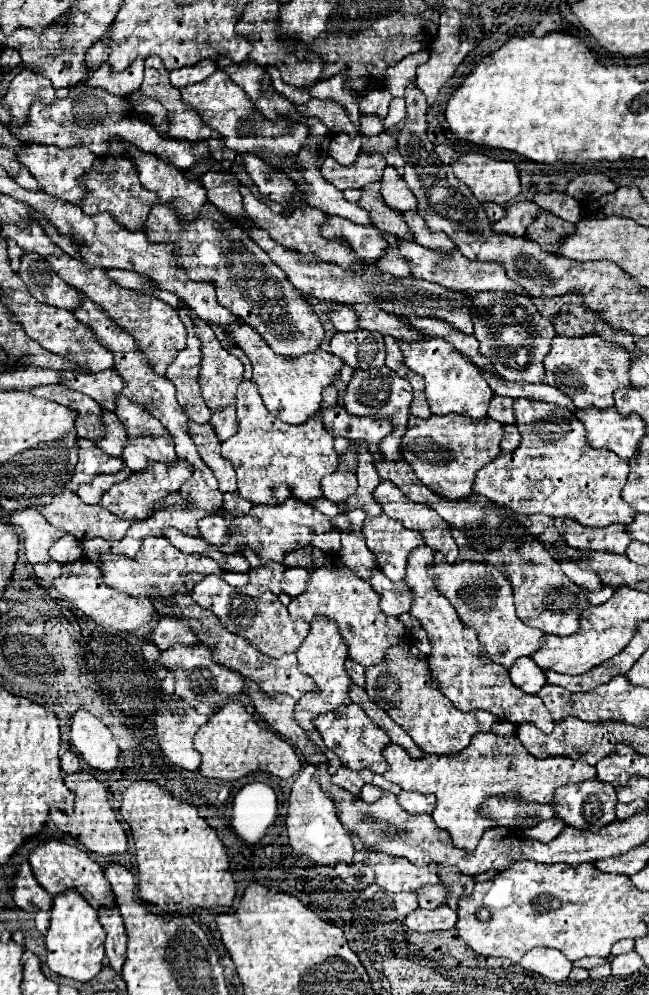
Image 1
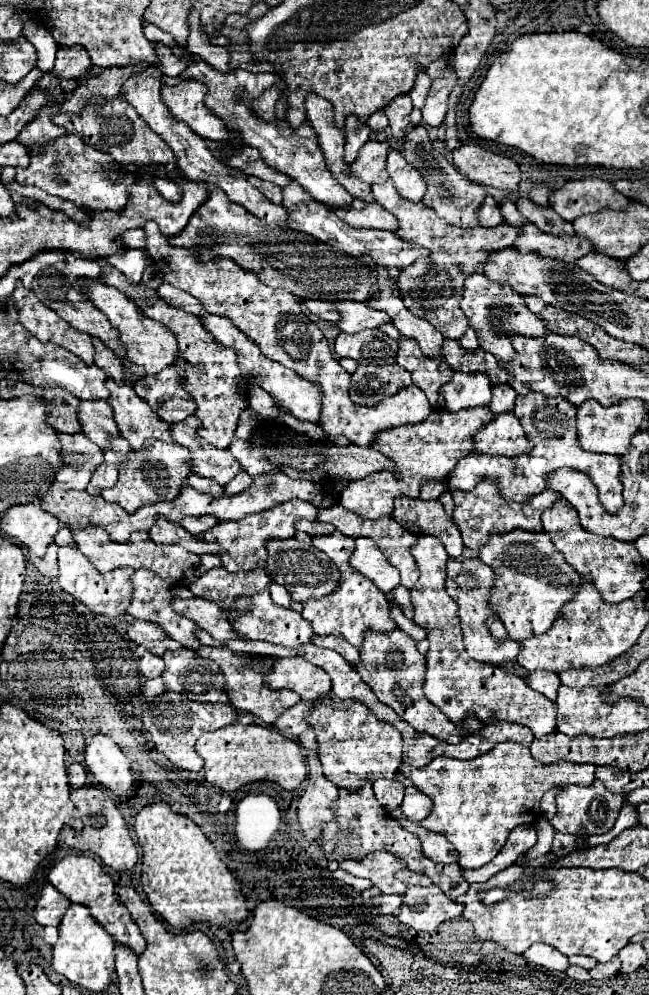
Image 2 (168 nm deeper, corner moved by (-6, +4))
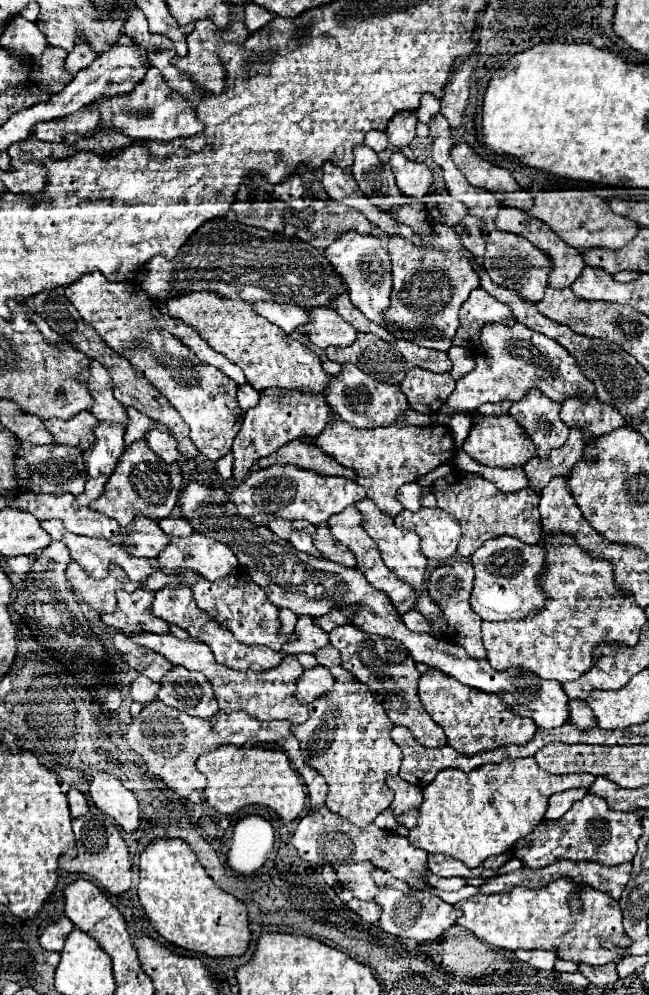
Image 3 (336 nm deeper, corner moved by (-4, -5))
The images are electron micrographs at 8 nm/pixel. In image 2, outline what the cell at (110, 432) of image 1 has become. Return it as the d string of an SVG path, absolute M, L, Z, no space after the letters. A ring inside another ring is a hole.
M85 400L79 406L79 422L83 426L83 434L99 448L111 448L115 436L119 436L119 428L113 418L113 408L107 400Z

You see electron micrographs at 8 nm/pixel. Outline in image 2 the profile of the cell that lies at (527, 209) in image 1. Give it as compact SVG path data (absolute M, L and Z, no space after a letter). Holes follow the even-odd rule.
M387 180L385 184L371 186L371 192L375 200L389 210L399 220L397 236L401 236L407 242L421 244L423 248L431 250L429 260L417 260L415 266L409 266L407 270L401 270L399 276L399 288L405 300L405 306L409 310L419 308L419 316L427 322L431 322L445 338L459 340L463 332L469 328L467 318L461 312L461 292L463 292L463 280L473 272L483 272L487 252L501 250L505 246L511 246L515 242L515 236L519 236L519 228L507 228L505 224L499 224L495 228L473 228L463 230L447 224L441 220L435 210L427 208L421 202L409 202L403 200L395 188L393 182ZM461 266L461 268L459 268Z

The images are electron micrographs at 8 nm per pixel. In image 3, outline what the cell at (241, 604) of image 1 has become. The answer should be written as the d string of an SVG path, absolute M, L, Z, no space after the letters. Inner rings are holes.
M235 573L231 577L223 577L221 581L207 581L207 579L199 579L197 583L191 585L197 607L207 611L219 625L223 625L225 629L229 629L237 641L245 643L245 645L265 645L273 651L279 651L283 643L287 643L291 637L289 635L277 635L279 631L279 619L277 619L277 609L263 593L261 587L257 587L255 583L245 581L249 579L245 573Z

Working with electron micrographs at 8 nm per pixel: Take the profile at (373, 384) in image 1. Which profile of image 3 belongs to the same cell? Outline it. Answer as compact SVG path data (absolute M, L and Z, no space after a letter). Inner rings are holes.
M343 365L337 377L331 377L329 389L325 391L327 403L331 403L331 409L339 413L343 421L347 421L353 427L365 427L375 429L381 425L391 425L405 409L409 409L407 399L403 391L397 385L387 385L371 379L355 365Z

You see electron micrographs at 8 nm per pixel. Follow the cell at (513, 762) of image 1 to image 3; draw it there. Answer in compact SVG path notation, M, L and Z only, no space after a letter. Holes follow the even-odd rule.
M533 757L527 759L505 759L501 763L489 763L479 765L477 769L463 773L461 769L445 769L439 771L435 781L431 785L423 787L423 805L419 809L419 821L409 831L409 843L417 849L429 851L429 853L445 853L455 859L461 859L467 867L481 865L487 857L499 855L503 851L513 849L515 841L521 837L527 837L541 821L547 811L547 799L553 793L577 789L577 787L591 787L595 781L593 775L581 773L581 775L554 775L549 771L543 771Z

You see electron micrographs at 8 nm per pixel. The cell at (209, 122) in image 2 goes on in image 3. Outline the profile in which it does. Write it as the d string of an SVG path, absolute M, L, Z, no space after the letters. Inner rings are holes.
M149 67L147 77L127 95L111 97L105 101L95 101L95 107L101 115L97 129L117 129L133 139L151 139L151 141L173 141L179 137L191 137L201 133L205 127L199 123L193 105L175 93L159 73L159 69Z

